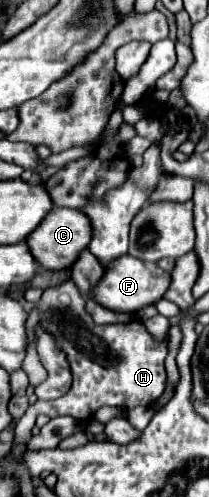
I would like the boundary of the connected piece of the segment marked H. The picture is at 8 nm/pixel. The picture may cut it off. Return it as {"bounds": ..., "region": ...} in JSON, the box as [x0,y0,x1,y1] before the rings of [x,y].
{"bounds":[16,280,168,444],"region":[[[72,280],[44,290],[42,300],[38,302],[42,330],[52,332],[68,354],[74,382],[64,396],[48,402],[38,400],[26,410],[16,422],[16,440],[22,444],[32,438],[30,430],[34,428],[38,414],[46,414],[48,418],[72,416],[76,420],[88,420],[100,406],[116,406],[124,410],[152,406],[166,388],[164,360],[168,356],[168,340],[156,340],[140,320],[106,326],[94,324],[84,310],[84,304],[86,302]]]}

